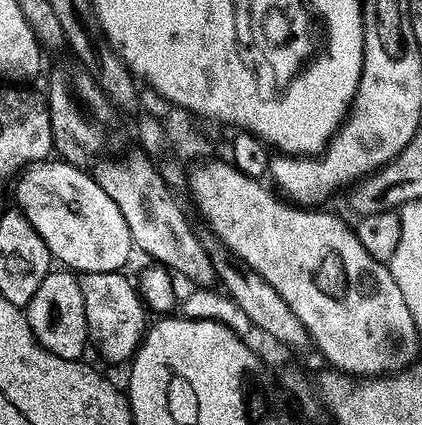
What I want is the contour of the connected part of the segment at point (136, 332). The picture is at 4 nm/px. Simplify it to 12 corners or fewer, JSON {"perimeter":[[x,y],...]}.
{"perimeter":[[124,274],[79,277],[95,347],[131,361],[150,323]]}

